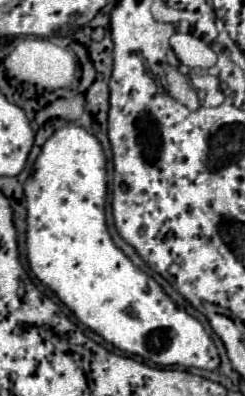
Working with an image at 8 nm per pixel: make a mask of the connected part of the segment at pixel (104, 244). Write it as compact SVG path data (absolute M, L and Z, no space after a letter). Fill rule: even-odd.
M73 123L55 131L41 149L41 155L35 161L35 171L25 183L27 199L27 261L35 277L53 289L57 297L85 323L91 331L99 333L113 347L149 359L157 365L183 365L197 367L207 371L219 369L217 347L211 341L205 327L189 317L189 313L177 307L161 285L143 273L133 261L113 243L107 223L105 223L105 195L107 179L105 169L107 161L101 149L101 143L95 135L87 133L83 127ZM125 307L133 307L143 319L127 319Z

